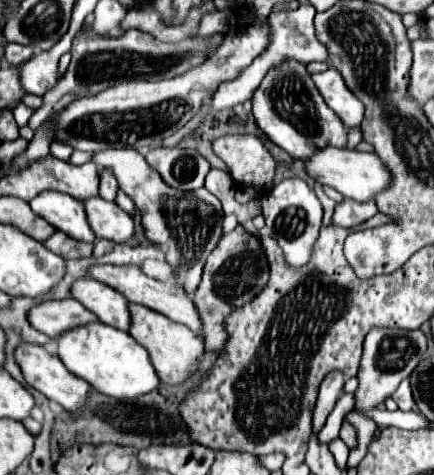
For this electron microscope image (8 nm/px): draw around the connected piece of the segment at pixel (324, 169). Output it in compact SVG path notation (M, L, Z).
M324 148L320 152L312 152L310 158L302 160L306 174L320 182L322 186L330 186L338 190L342 196L358 202L368 202L374 200L374 196L388 188L390 184L390 172L384 168L380 158L376 154L366 154L358 150L348 150L348 148Z

